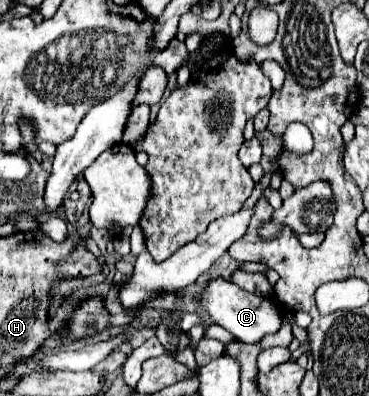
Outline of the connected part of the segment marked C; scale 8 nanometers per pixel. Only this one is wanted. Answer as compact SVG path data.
M210 277L206 287L202 289L202 293L198 295L196 305L200 307L200 311L204 315L208 315L212 319L212 323L224 327L242 343L260 341L264 335L276 333L280 329L280 323L282 323L280 307L276 305L276 301L248 293L246 289L234 285L232 281L228 281L224 277Z

